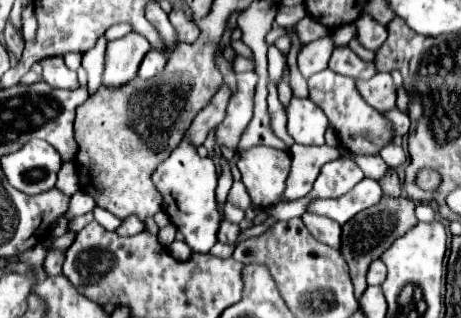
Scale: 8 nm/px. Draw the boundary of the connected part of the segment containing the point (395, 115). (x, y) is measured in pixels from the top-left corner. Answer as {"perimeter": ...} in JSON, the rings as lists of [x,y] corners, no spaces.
{"perimeter":[[[392,109],[386,113],[386,117],[392,121],[394,125],[394,131],[396,131],[396,137],[394,137],[394,143],[402,143],[402,137],[408,133],[410,129],[410,121],[408,121],[408,115],[398,111],[398,109]]]}

